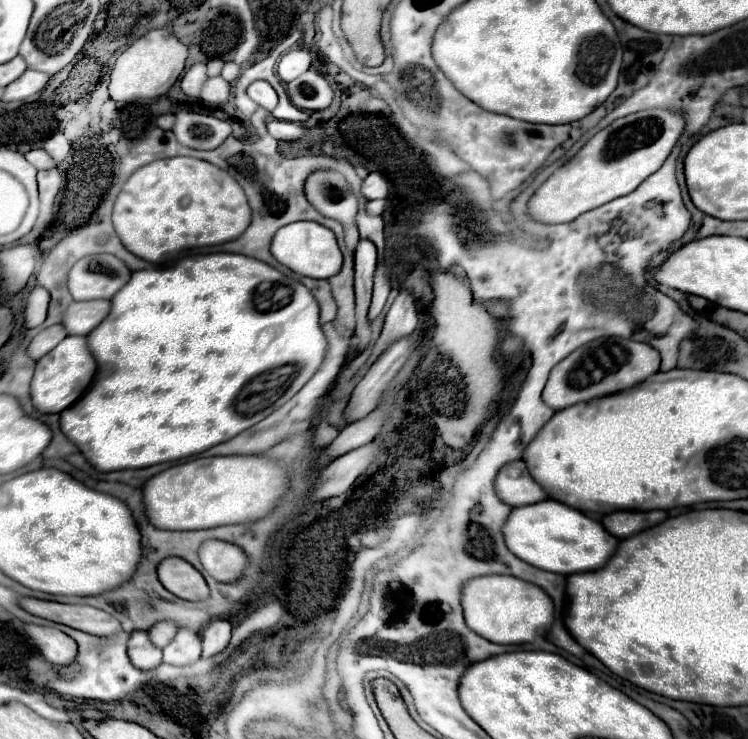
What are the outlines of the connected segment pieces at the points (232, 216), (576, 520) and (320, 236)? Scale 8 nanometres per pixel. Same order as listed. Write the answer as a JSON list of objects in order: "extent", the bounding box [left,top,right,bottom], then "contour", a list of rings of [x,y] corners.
[{"extent":[113,158,251,264],"contour":[[[197,158],[155,160],[139,168],[123,186],[113,208],[115,230],[129,252],[163,264],[183,250],[217,246],[235,240],[251,224],[247,196],[229,172]]]},{"extent":[503,500,619,576],"contour":[[[543,500],[531,506],[513,508],[505,522],[503,536],[505,544],[517,558],[563,576],[603,568],[619,544],[619,538],[609,534],[601,522],[557,500]]]},{"extent":[271,222,343,278],"contour":[[[293,222],[283,226],[281,230],[277,230],[277,236],[273,238],[271,254],[283,266],[309,278],[331,278],[339,274],[343,266],[343,254],[337,246],[335,234],[329,228],[321,226],[319,222]]]}]

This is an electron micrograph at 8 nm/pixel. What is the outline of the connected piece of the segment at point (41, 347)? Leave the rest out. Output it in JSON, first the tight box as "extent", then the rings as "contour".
{"extent":[27,324,67,360],"contour":[[[63,324],[49,326],[49,328],[41,330],[41,332],[33,338],[33,342],[29,344],[27,352],[29,352],[31,358],[39,360],[41,356],[45,356],[45,352],[51,352],[51,350],[53,350],[53,348],[55,348],[55,346],[57,346],[65,336],[67,336],[67,332],[65,332]]]}

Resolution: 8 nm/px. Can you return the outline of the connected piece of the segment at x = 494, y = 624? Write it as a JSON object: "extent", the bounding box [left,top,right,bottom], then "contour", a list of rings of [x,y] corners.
{"extent":[461,576,555,644],"contour":[[[515,576],[473,578],[465,584],[461,600],[467,626],[495,644],[535,642],[537,636],[547,636],[555,620],[555,608],[551,596],[543,588]]]}

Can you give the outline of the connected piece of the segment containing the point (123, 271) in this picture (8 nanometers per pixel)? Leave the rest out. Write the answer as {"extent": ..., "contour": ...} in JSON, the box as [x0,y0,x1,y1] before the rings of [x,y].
{"extent":[69,254,131,300],"contour":[[[113,254],[81,258],[69,272],[69,292],[75,300],[111,300],[131,278],[131,270]]]}

